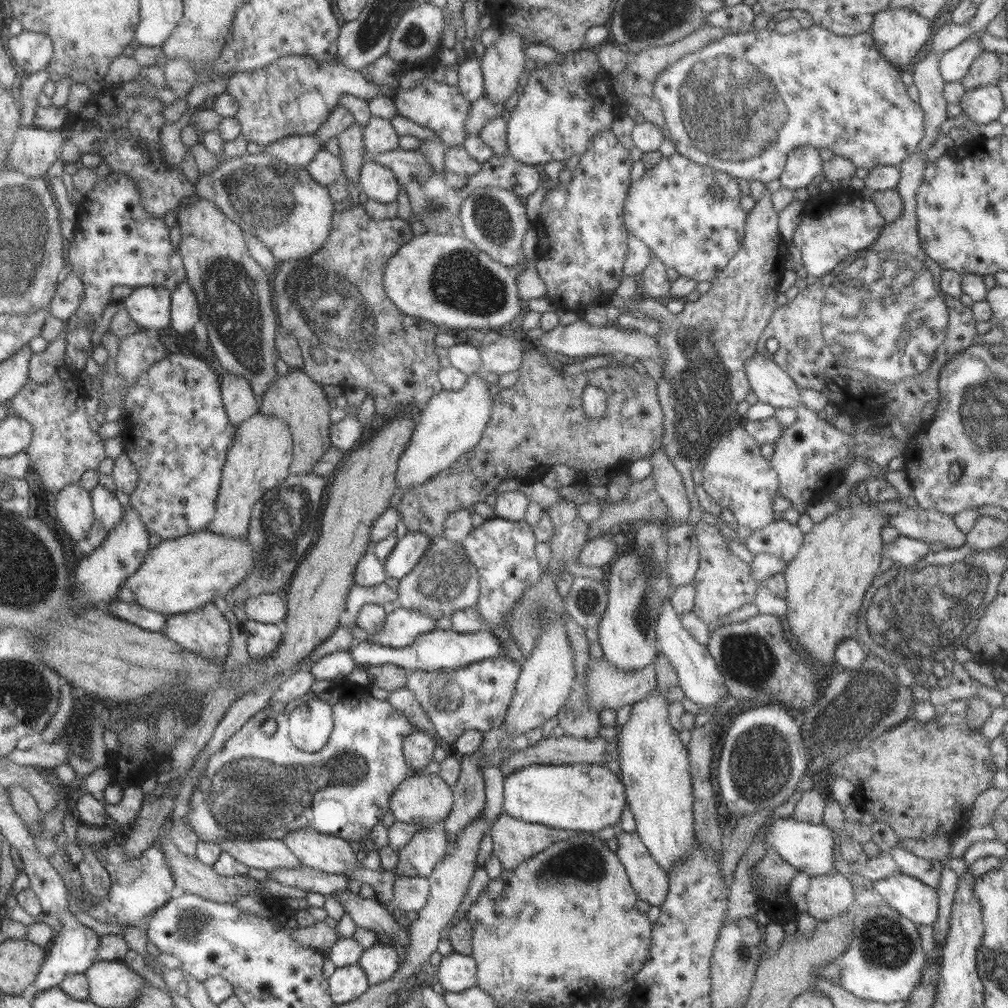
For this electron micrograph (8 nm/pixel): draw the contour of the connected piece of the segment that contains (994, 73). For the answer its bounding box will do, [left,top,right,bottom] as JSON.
[960,50,1004,90]

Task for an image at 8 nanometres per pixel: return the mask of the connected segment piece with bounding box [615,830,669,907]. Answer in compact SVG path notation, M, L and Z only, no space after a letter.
M618 830L615 837L618 839L615 853L625 867L638 898L659 907L669 893L669 876L650 856L636 831Z

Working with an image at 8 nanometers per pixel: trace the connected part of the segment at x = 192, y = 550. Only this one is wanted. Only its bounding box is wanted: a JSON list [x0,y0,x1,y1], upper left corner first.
[124,530,254,616]

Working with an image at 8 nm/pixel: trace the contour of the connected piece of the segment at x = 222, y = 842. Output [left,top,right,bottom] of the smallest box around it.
[217,835,304,870]

